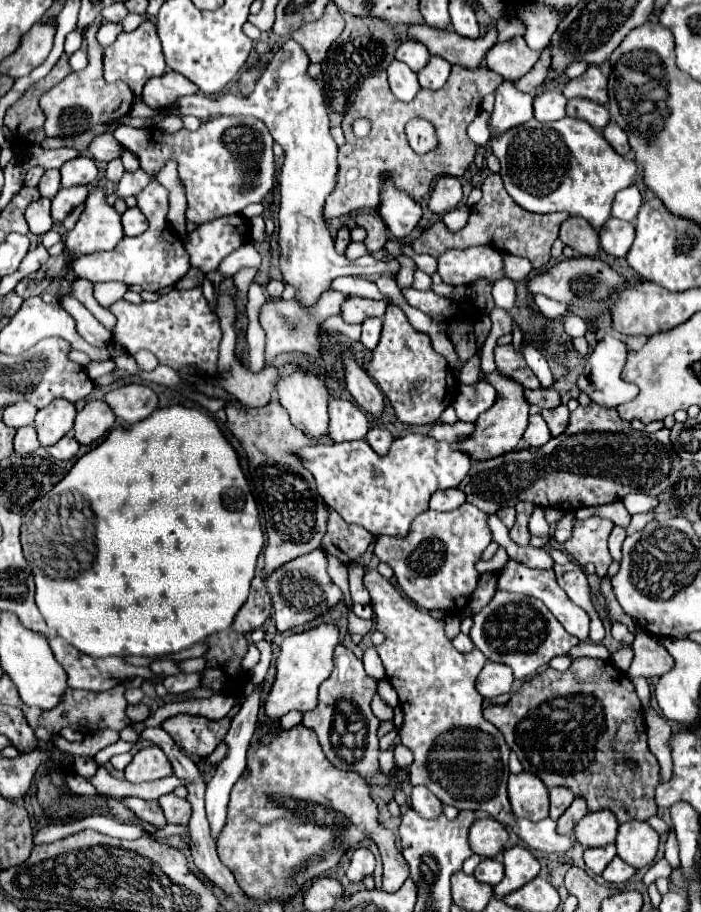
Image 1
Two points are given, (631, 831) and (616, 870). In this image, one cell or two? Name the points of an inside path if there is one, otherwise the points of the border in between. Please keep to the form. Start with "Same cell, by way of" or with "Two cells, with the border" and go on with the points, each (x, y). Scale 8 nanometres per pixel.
Two cells, with the border (617, 856), (619, 856), (625, 863), (631, 865), (631, 867), (635, 867), (636, 870)

